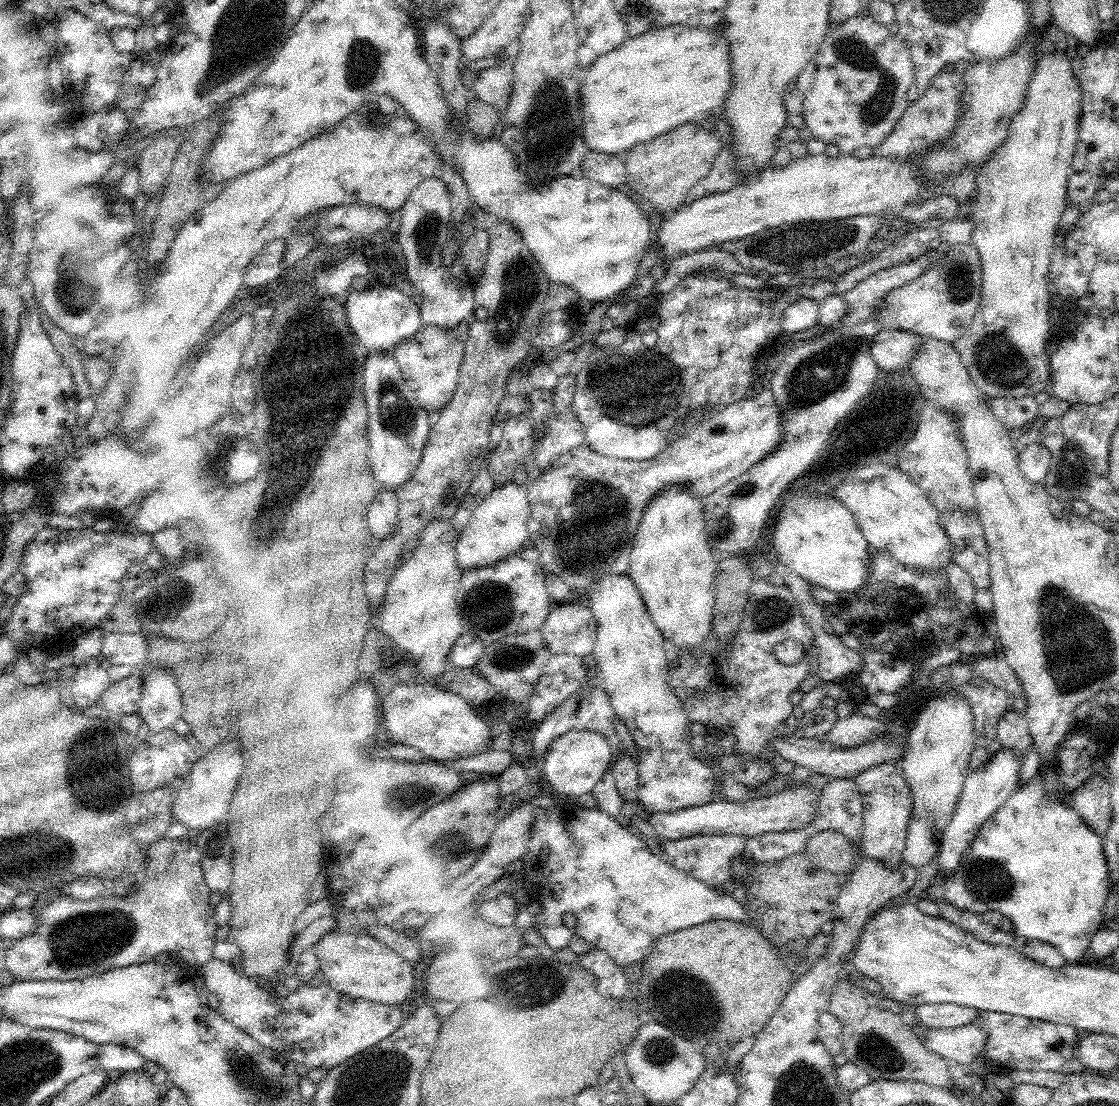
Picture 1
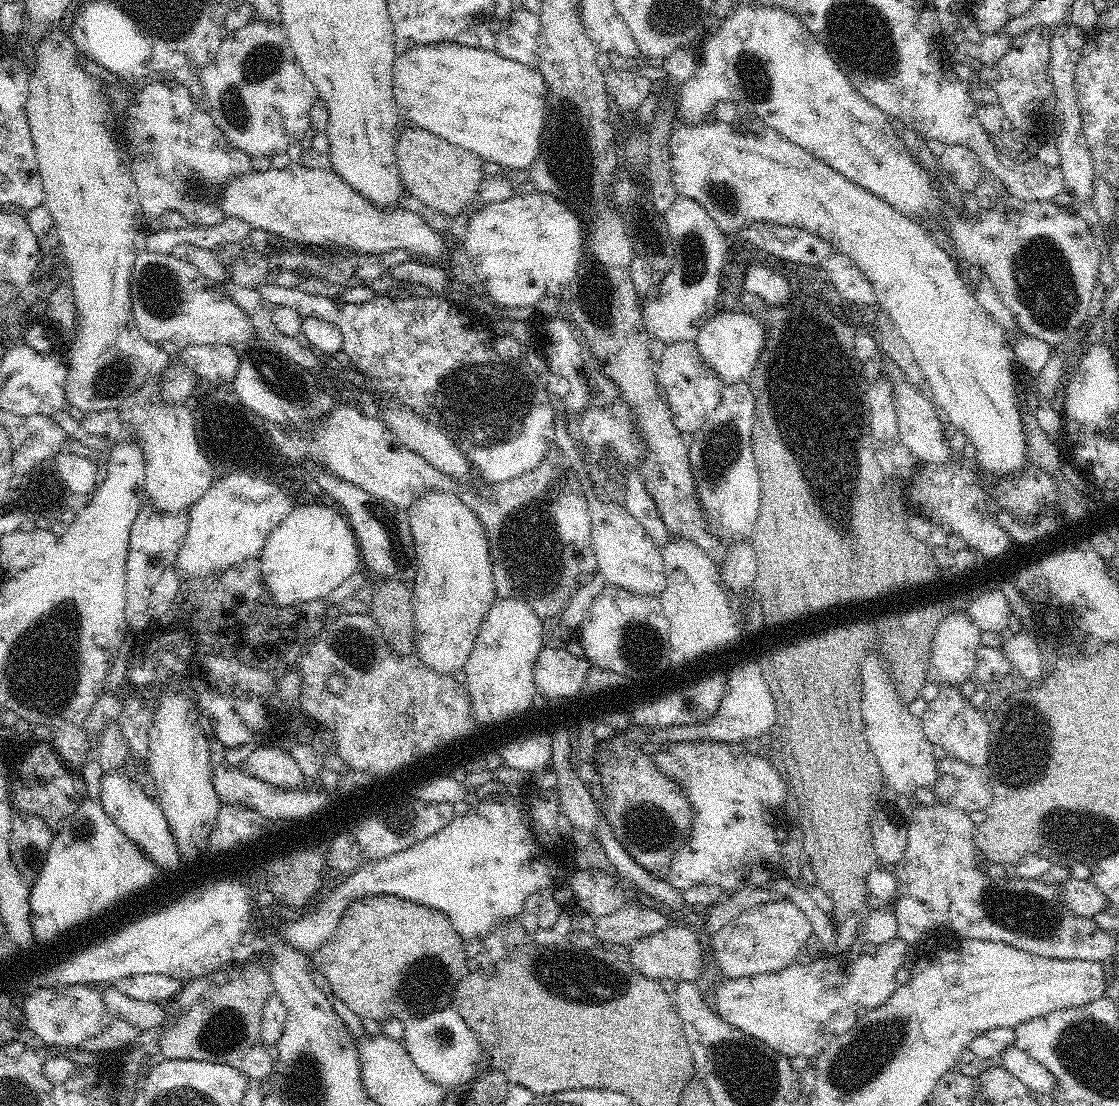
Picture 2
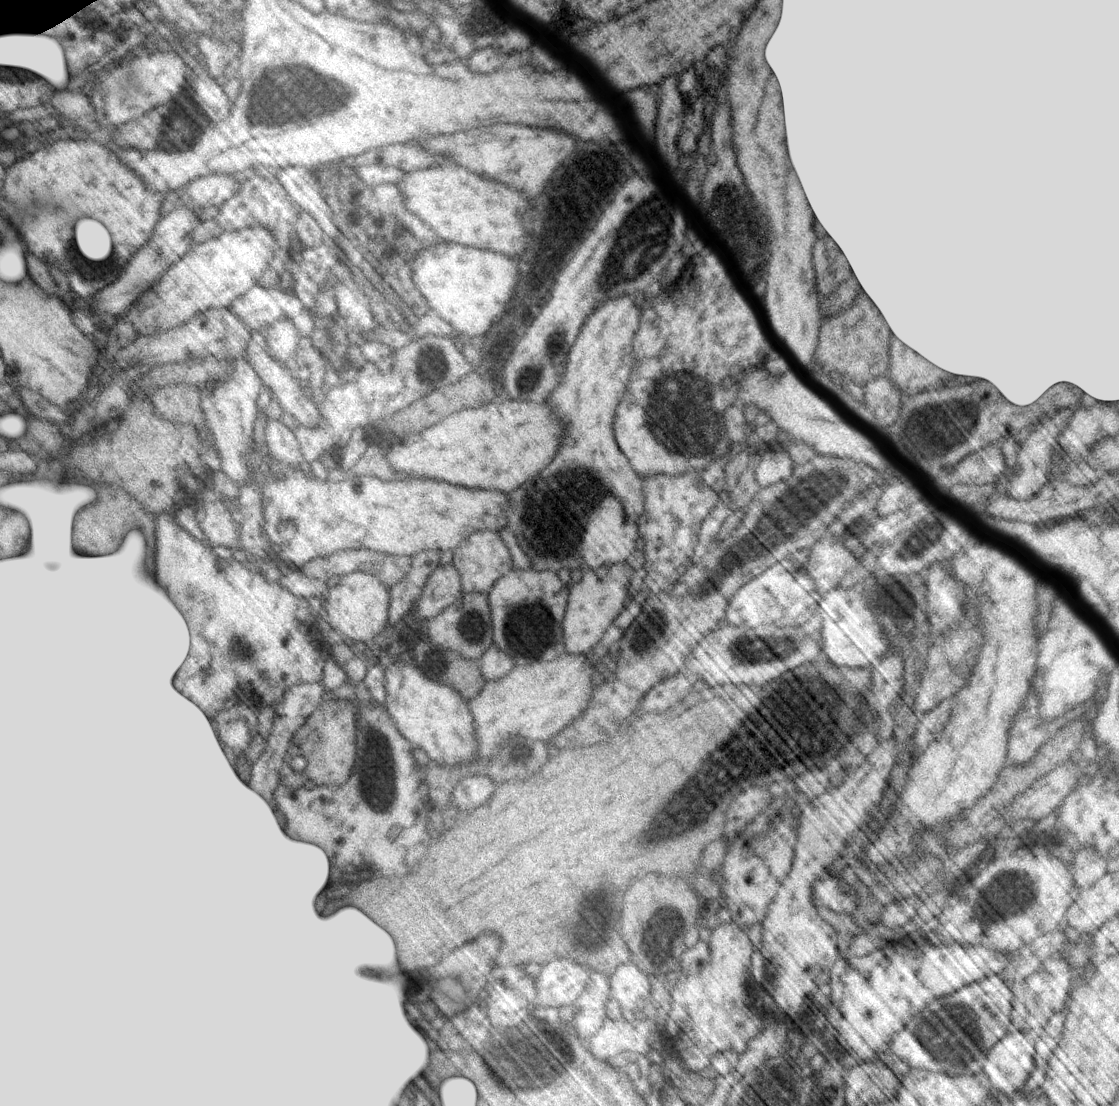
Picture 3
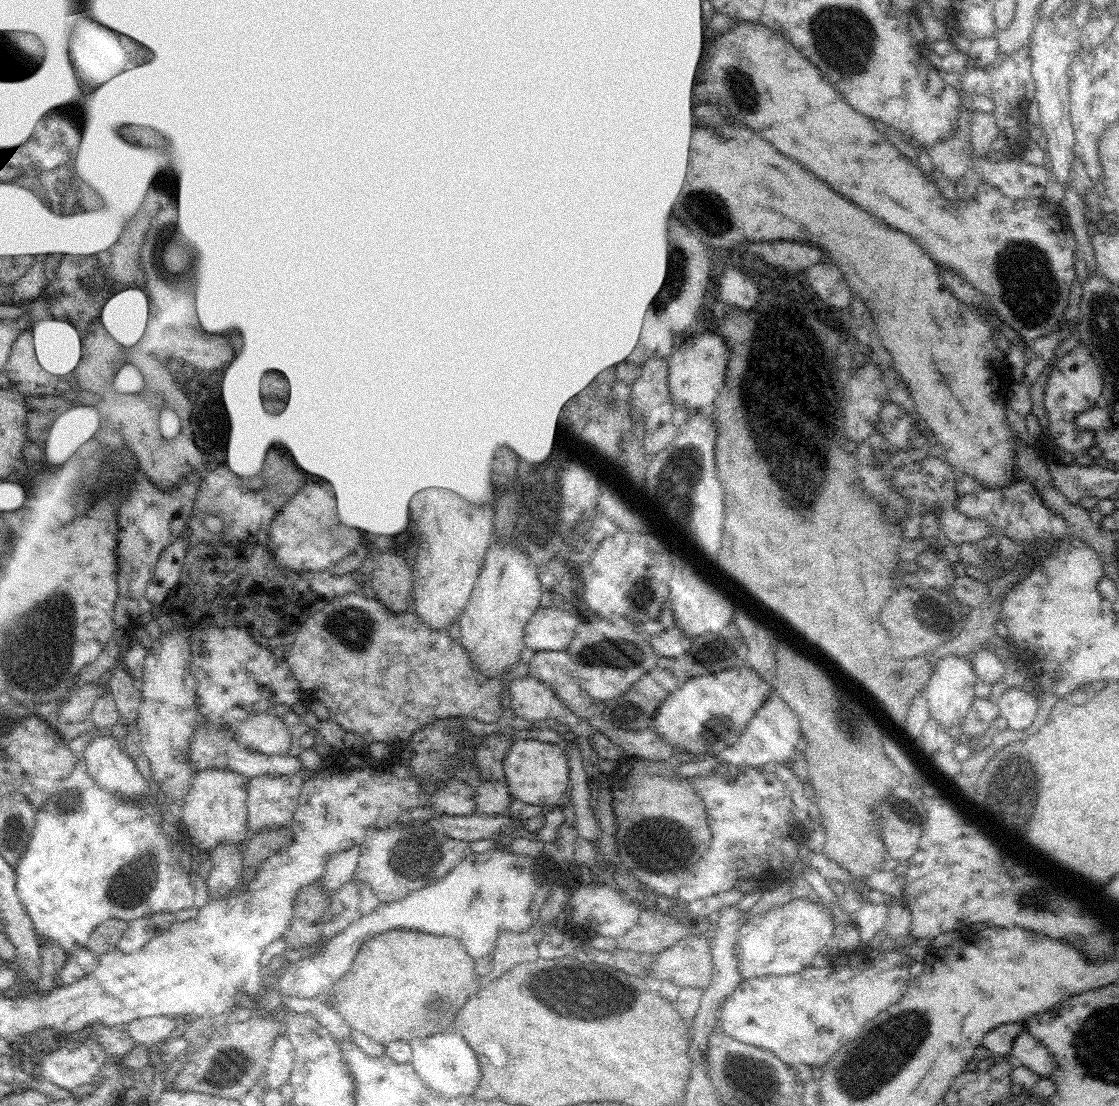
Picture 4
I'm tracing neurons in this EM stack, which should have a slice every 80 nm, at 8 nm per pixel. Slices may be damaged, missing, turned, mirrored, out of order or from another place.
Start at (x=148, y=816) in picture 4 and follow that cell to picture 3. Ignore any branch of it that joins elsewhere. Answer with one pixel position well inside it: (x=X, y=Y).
(x=73, y=203)

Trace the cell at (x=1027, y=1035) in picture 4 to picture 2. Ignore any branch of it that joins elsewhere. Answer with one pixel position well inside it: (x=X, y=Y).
(x=1038, y=1080)

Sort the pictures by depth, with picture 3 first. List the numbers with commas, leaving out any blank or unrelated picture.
3, 1, 2, 4

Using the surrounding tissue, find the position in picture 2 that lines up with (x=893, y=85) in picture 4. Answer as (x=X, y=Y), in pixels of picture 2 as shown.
(x=904, y=77)

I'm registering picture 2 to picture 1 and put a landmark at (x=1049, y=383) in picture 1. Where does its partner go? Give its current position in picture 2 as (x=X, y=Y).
(x=67, y=395)

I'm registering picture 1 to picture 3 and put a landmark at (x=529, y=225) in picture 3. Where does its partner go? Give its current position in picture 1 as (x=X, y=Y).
(x=865, y=477)

